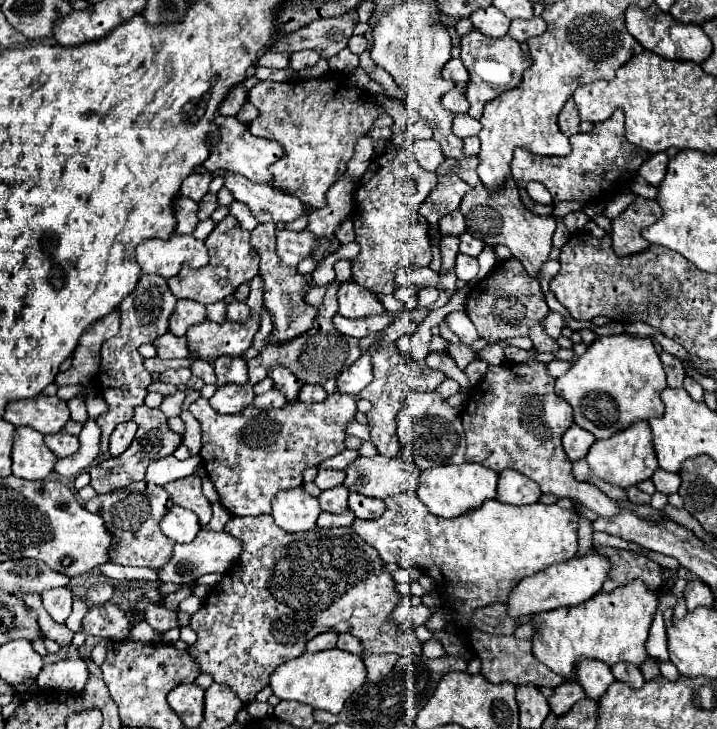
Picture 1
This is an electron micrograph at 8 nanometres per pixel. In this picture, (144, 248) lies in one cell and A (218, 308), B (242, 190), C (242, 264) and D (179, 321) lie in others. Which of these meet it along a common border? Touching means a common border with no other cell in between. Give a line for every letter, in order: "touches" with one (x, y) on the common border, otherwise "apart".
A: apart
B: apart
C: touches (194, 268)
D: apart

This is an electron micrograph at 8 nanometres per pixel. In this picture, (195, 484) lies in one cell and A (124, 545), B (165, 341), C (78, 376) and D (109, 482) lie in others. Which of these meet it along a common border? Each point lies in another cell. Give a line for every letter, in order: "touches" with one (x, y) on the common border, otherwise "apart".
A: touches (168, 493)
B: apart
C: apart
D: apart

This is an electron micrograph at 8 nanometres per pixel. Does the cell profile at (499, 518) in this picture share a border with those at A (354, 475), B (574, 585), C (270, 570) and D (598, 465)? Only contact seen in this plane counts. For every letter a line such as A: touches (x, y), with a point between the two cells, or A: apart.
A: touches (399, 493)
B: touches (534, 574)
C: touches (368, 543)
D: apart

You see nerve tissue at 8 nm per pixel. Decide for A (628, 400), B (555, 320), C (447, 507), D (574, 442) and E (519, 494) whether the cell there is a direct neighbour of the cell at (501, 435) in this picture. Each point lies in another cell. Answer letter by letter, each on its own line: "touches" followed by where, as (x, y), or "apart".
A: touches (564, 399)
B: apart
C: touches (483, 466)
D: touches (562, 444)
E: touches (525, 476)

